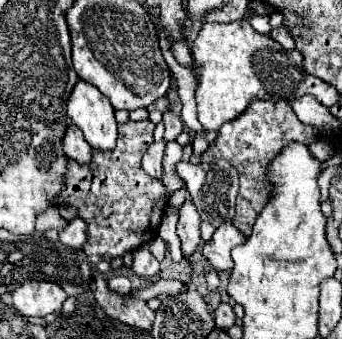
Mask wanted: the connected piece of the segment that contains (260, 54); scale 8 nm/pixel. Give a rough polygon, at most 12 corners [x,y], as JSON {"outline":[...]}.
{"outline":[[247,19],[203,23],[191,53],[207,131],[291,99],[303,55]]}

